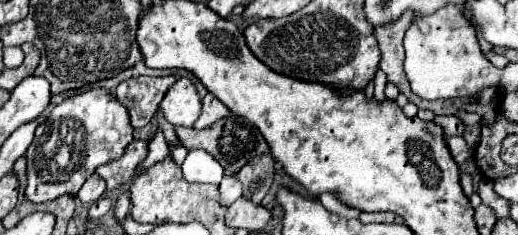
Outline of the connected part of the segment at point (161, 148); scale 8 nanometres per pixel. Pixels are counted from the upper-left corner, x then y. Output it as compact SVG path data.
M159 128L156 132L156 137L149 142L147 157L137 167L137 171L146 170L157 162L165 159L165 157L169 155L169 149L170 146L163 136L162 130Z

